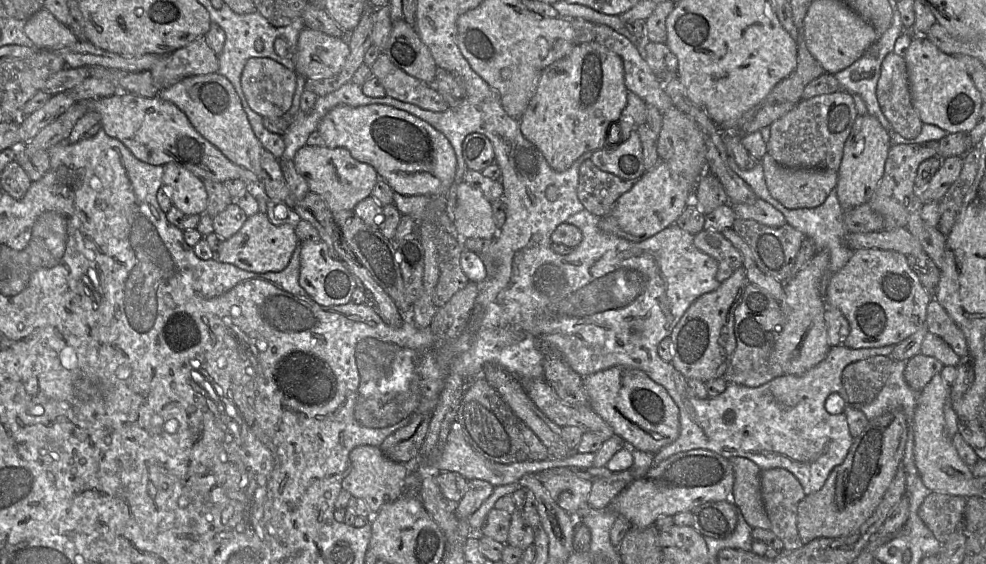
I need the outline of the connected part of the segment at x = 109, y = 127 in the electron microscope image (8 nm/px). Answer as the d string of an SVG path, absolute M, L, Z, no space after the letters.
M119 92L93 101L93 111L101 116L105 133L121 141L140 161L164 166L178 164L202 180L225 182L239 179L249 186L261 186L259 177L226 158L220 150L207 141L190 123L187 116L174 104L153 98Z

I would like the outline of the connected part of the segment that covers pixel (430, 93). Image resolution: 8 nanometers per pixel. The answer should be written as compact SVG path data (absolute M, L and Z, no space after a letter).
M384 52L371 69L382 83L387 96L434 112L443 112L449 107L432 85L408 75L394 65Z

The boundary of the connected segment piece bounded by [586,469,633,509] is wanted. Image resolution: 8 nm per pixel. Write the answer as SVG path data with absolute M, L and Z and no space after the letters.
M628 469L614 472L611 476L592 482L586 505L601 509L610 505L612 500L633 480L633 472Z

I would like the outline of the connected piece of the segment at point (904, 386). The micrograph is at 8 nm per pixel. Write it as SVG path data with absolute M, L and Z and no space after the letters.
M906 360L893 361L892 371L875 398L869 404L853 403L869 421L893 409L901 409L911 421L919 392L913 390L904 378L906 365Z

